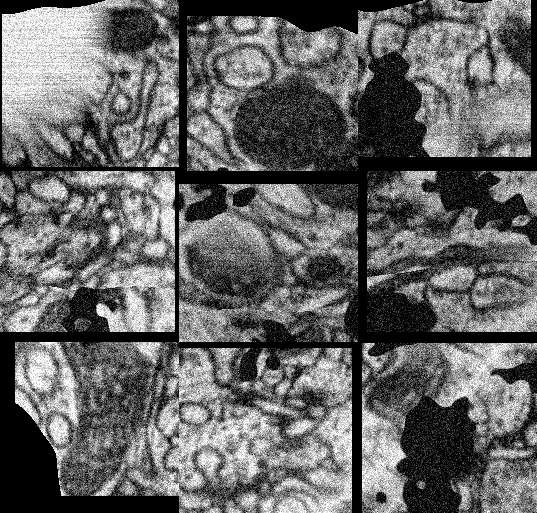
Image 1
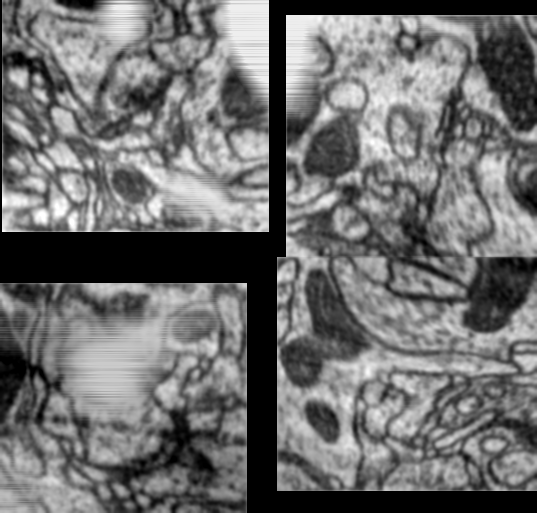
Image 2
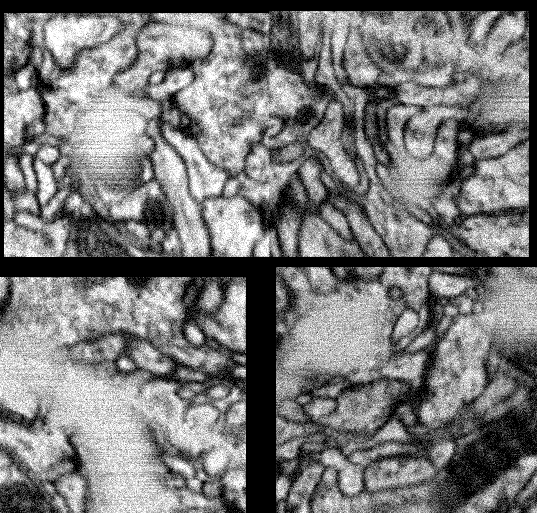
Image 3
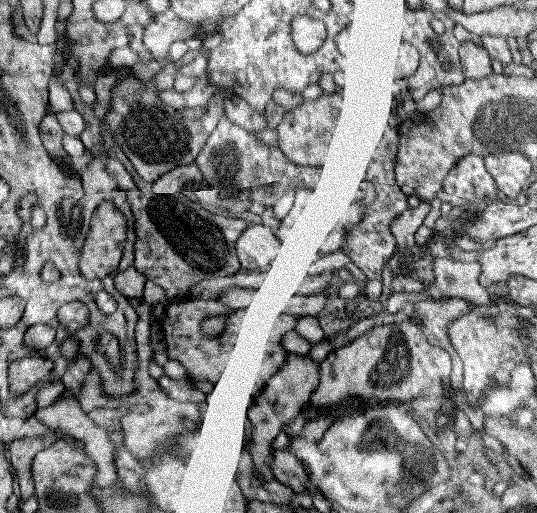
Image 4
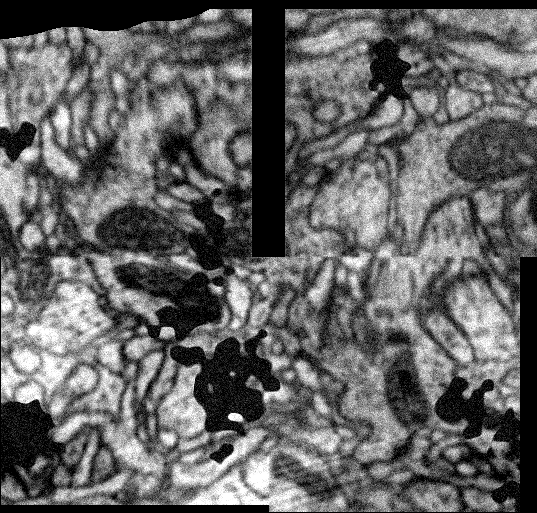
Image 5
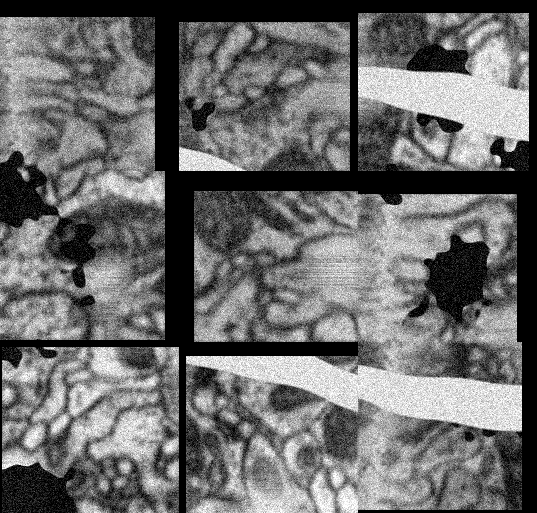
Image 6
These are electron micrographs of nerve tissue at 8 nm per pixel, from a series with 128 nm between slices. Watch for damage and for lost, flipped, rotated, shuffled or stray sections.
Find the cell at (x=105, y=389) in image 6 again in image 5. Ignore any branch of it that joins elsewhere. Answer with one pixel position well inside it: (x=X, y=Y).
(x=150, y=365)

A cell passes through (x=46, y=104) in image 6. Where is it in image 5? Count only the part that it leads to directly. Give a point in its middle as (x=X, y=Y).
(x=202, y=475)

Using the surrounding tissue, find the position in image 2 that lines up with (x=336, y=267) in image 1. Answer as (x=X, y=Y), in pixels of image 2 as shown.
(x=308, y=243)

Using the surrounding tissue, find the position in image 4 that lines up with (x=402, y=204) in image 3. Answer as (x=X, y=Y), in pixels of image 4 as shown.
(x=183, y=404)

